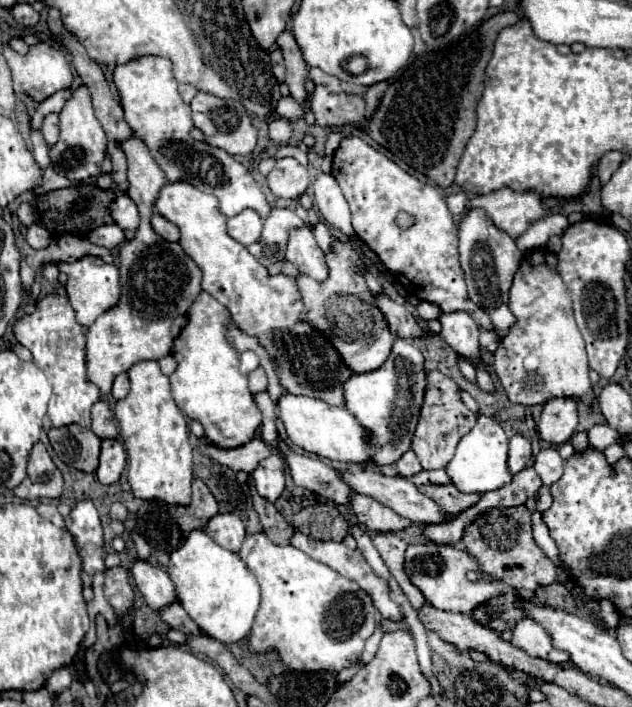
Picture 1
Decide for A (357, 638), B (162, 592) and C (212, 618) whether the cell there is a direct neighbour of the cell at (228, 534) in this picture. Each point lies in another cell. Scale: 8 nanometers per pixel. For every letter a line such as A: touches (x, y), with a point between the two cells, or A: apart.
A: touches (242, 542)
B: apart
C: touches (219, 544)

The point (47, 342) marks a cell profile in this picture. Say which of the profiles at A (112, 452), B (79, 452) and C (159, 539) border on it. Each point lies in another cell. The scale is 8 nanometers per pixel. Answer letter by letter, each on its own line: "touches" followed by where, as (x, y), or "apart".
A: apart
B: touches (72, 424)
C: apart

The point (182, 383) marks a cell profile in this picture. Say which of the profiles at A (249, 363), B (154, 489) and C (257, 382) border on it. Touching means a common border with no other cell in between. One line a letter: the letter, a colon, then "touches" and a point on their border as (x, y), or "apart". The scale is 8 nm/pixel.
A: touches (239, 367)
B: touches (175, 401)
C: touches (248, 386)

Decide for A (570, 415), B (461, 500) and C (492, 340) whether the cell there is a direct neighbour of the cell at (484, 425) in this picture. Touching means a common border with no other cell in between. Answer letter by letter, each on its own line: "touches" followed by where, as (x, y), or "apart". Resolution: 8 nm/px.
A: apart
B: touches (461, 490)
C: apart

